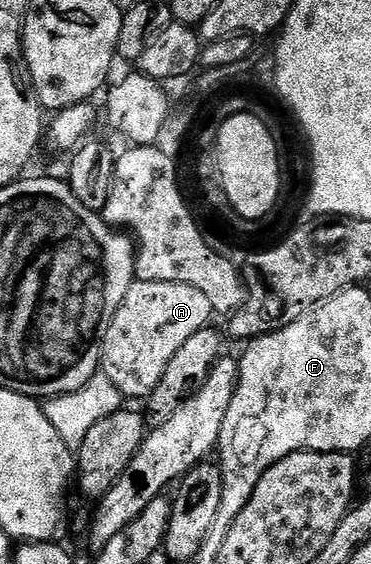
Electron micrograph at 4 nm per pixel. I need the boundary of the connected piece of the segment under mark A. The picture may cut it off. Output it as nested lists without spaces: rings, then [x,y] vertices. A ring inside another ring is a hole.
[[[171,281],[134,282],[105,334],[105,346],[101,349],[103,374],[114,383],[126,400],[148,400],[149,394],[163,381],[171,359],[195,333],[199,333],[199,329],[210,326],[212,319],[209,318],[214,318],[214,315],[211,301],[207,301],[206,295],[199,293],[199,289],[191,289],[191,285],[175,285]]]

